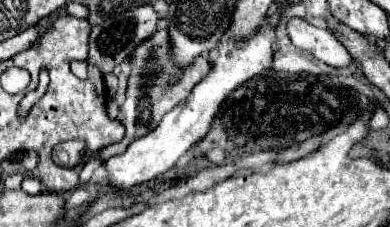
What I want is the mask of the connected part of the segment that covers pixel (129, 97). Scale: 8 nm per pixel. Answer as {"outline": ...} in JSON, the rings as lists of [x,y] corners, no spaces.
{"outline":[[[167,29],[155,31],[151,37],[141,41],[129,55],[129,63],[131,63],[131,73],[127,81],[127,93],[117,117],[125,125],[127,133],[123,141],[101,149],[103,159],[109,159],[109,155],[123,153],[133,139],[153,131],[161,123],[163,115],[171,111],[173,107],[177,107],[181,101],[185,101],[185,97],[193,91],[193,87],[211,73],[211,65],[205,55],[199,55],[191,65],[179,69],[177,61],[173,59],[173,45],[171,45],[171,37]]]}

